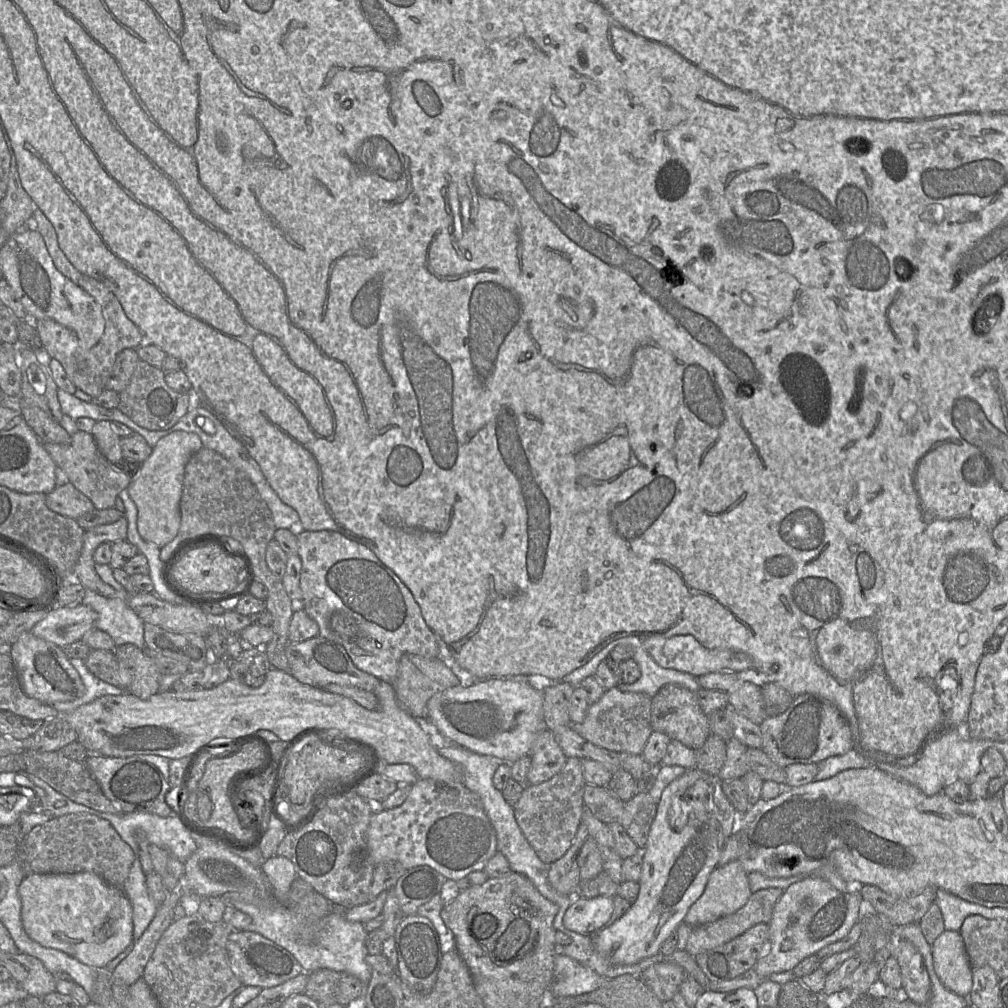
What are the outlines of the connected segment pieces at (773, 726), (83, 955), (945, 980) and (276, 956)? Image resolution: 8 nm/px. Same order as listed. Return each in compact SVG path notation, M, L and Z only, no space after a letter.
M809 693L794 696L783 713L767 717L759 727L762 733L762 751L782 768L797 763L818 764L829 757L845 754L853 748L851 730L845 716L828 700Z
M93 872L28 874L20 883L18 894L22 925L27 935L40 945L63 951L88 966L105 968L133 942L133 909L130 900L122 889L108 884Z
M945 929L931 946L934 969L942 984L959 996L968 997L972 988L972 966L960 932Z
M231 931L225 947L230 968L243 986L272 988L304 973L290 952L254 931Z

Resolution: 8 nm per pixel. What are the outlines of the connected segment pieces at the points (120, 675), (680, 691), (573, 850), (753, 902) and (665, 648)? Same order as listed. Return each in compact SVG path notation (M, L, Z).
M93 649L86 657L85 665L99 679L123 690L131 684L129 670L118 662L114 651Z
M666 684L651 698L651 701L653 731L662 732L671 740L678 740L695 751L704 745L711 730L707 715L701 710L695 692L678 685Z
M581 822L569 850L560 859L550 865L548 880L557 892L570 896L580 884L578 858L588 838L588 828Z
M761 889L751 894L747 903L733 914L693 927L685 951L696 957L725 944L759 923L769 923L774 907L784 890Z
M689 634L676 635L670 638L643 638L642 645L659 666L686 672L695 677L711 672L740 672L753 668L753 662L749 655L732 649L708 649Z

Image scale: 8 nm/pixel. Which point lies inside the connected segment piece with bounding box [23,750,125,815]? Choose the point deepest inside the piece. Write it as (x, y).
(71, 778)

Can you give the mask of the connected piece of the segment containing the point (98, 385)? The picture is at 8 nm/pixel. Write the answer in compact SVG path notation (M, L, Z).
M81 275L77 283L84 291L91 295L100 305L105 329L98 343L90 350L82 350L76 333L52 319L34 321L43 348L51 358L58 360L67 376L76 386L92 398L97 398L105 389L108 377L112 371L117 355L127 348L137 349L140 345L150 343L139 328L126 316L117 297L103 282L87 275Z

